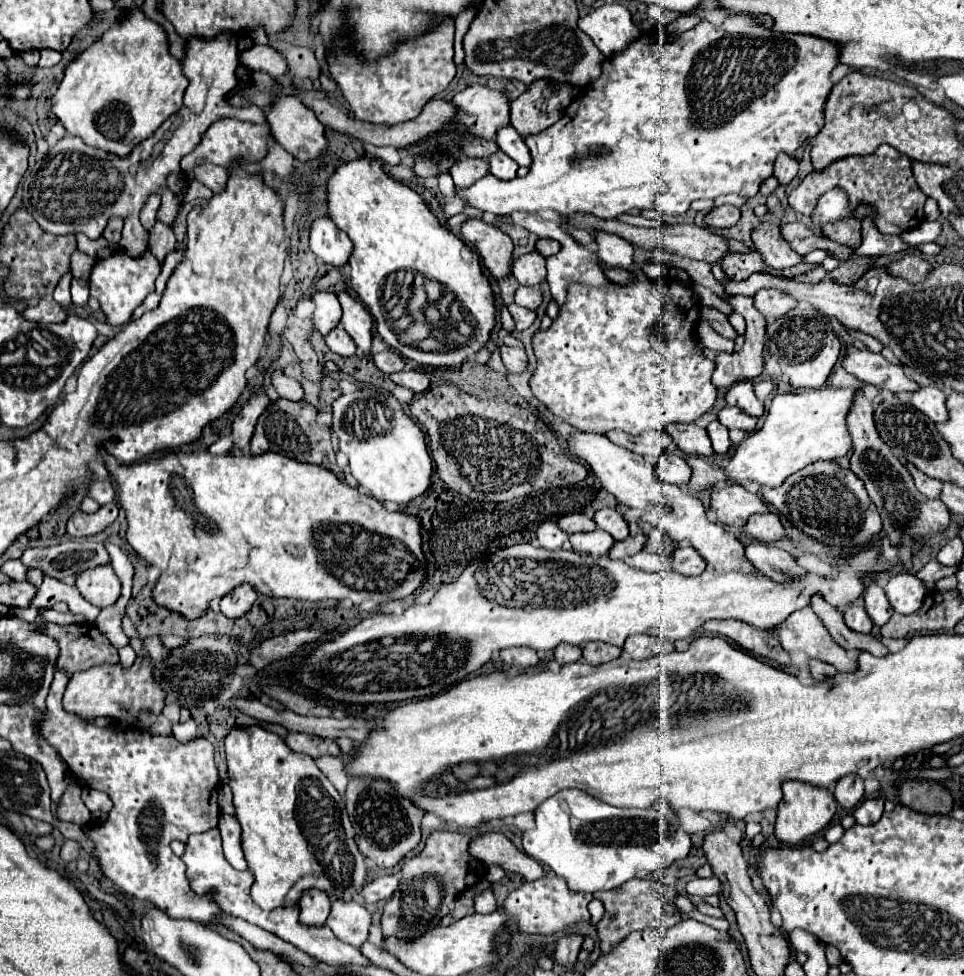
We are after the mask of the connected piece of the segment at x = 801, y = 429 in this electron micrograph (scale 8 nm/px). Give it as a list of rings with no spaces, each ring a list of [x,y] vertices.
[[[822,386],[814,390],[796,390],[774,396],[762,428],[752,432],[736,448],[736,456],[726,466],[730,482],[742,482],[748,478],[760,482],[762,486],[776,488],[788,476],[816,460],[834,460],[846,456],[852,448],[846,416],[854,404],[856,390],[856,386]]]

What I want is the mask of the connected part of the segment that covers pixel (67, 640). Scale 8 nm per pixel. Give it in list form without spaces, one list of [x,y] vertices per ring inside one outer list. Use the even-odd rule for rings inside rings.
[[[46,624],[46,632],[58,642],[60,656],[56,666],[64,666],[68,674],[86,670],[94,664],[118,662],[116,648],[94,624],[58,626]]]

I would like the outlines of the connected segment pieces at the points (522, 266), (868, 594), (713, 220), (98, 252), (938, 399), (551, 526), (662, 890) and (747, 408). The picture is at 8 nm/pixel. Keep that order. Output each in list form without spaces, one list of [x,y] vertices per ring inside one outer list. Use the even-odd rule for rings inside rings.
[[[528,252],[512,262],[512,274],[520,286],[538,286],[546,278],[544,258],[538,252]]]
[[[872,582],[868,586],[868,590],[864,592],[864,602],[866,602],[864,608],[866,608],[866,612],[868,612],[868,616],[872,618],[874,624],[884,626],[888,622],[888,618],[892,616],[892,608],[888,604],[888,598],[876,582]]]
[[[716,206],[712,212],[706,216],[706,226],[714,230],[730,228],[740,220],[740,208],[736,206]]]
[[[74,234],[76,242],[78,242],[78,250],[90,254],[92,258],[106,258],[112,254],[112,244],[104,238],[98,240],[88,240],[84,234]]]
[[[934,386],[920,388],[912,394],[910,404],[924,412],[932,422],[944,422],[946,420],[946,394]]]
[[[544,522],[538,530],[536,530],[536,536],[538,536],[538,542],[544,550],[556,550],[556,548],[562,548],[562,544],[568,540],[568,534],[558,530],[558,524],[556,522]]]
[[[632,878],[630,882],[624,882],[622,886],[614,890],[594,894],[594,898],[598,898],[604,904],[604,916],[598,922],[602,954],[610,952],[618,942],[622,942],[622,938],[626,938],[634,930],[644,930],[646,926],[648,928],[666,928],[666,926],[674,926],[676,922],[680,922],[680,912],[672,904],[674,896],[676,896],[674,888],[668,888],[660,882],[638,880],[638,878]]]
[[[746,380],[746,382],[738,382],[734,384],[728,392],[726,392],[726,402],[730,406],[738,406],[742,408],[744,412],[748,412],[750,416],[754,418],[760,418],[764,414],[764,406],[762,402],[756,400],[754,396],[754,390],[752,390],[752,384]]]

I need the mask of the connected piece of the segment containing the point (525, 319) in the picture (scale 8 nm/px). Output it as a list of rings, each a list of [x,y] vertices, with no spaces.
[[[510,304],[510,306],[508,306],[508,310],[510,310],[512,318],[514,318],[516,332],[522,332],[522,330],[526,330],[526,328],[528,328],[528,326],[534,322],[534,318],[536,318],[536,312],[532,312],[532,310],[526,310],[526,308],[518,306],[518,304]]]

